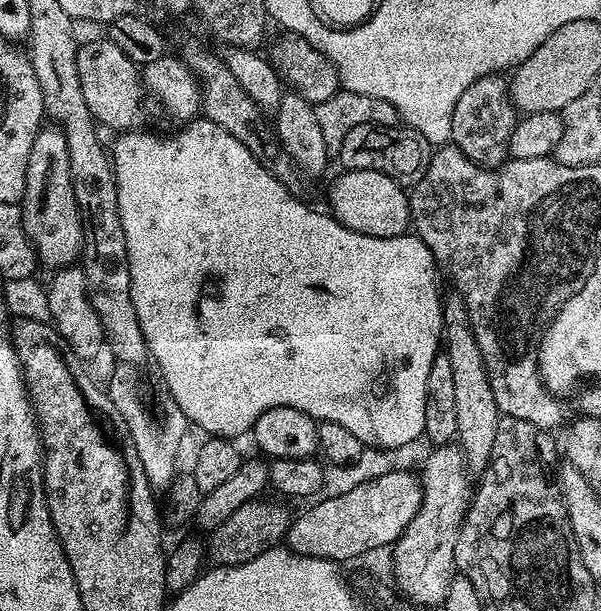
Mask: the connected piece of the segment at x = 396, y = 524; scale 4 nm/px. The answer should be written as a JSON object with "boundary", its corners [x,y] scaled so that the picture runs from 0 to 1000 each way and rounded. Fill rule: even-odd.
{"boundary":[[[642,771],[624,784],[609,784],[591,797],[577,800],[571,810],[556,810],[551,817],[531,815],[531,823],[517,822],[511,836],[491,841],[483,853],[483,864],[473,884],[474,894],[496,908],[511,908],[527,915],[546,915],[564,925],[574,923],[574,915],[596,915],[627,895],[647,897],[679,866],[679,853],[692,846],[702,825],[702,794],[694,776],[682,771]]]}

